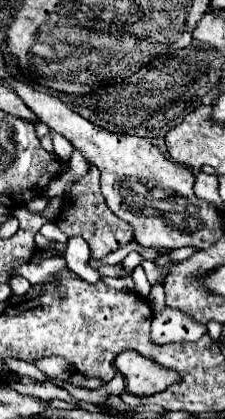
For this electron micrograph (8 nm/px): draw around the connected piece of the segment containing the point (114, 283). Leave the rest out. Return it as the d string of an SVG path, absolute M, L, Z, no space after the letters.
M128 276L128 278L102 278L102 282L104 282L108 288L120 290L120 292L136 292L136 286L134 286L132 276Z

